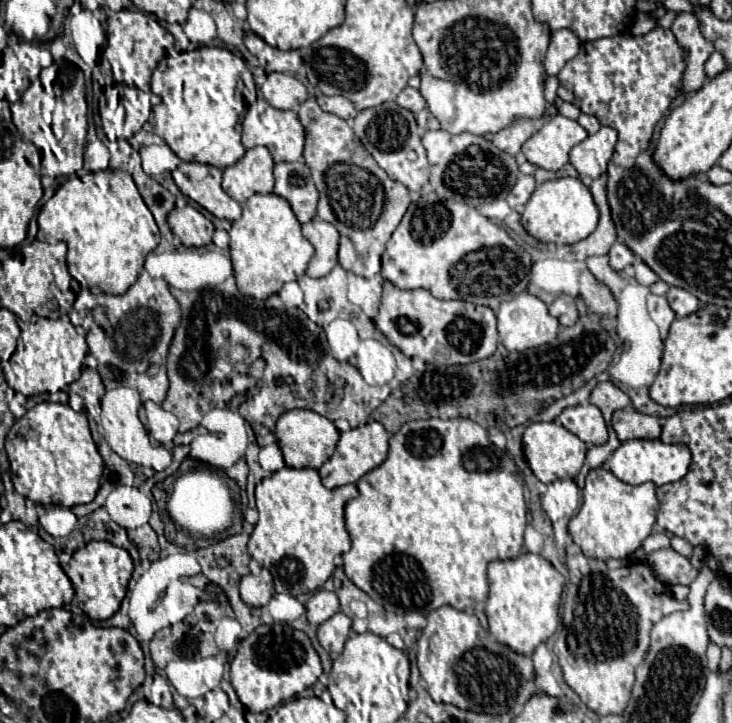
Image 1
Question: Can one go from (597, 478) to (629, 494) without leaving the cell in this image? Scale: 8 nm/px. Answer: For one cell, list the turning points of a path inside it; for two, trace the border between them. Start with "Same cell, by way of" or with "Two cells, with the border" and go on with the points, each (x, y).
Same cell, by way of (610, 494)

